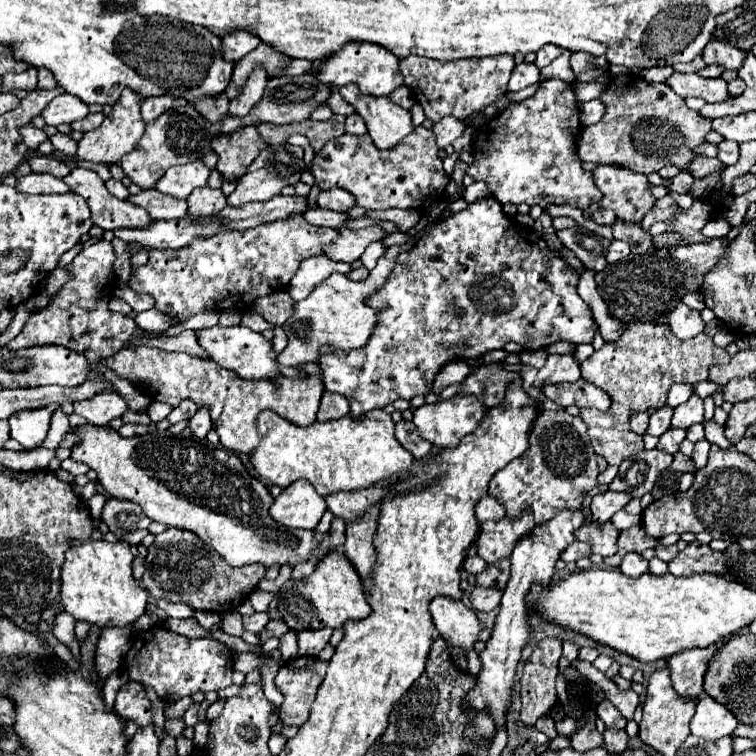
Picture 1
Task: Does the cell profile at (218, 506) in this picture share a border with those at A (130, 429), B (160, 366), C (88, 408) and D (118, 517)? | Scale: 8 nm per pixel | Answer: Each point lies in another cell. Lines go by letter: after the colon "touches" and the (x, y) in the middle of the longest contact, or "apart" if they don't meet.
A: touches (132, 436)
B: touches (230, 450)
C: touches (97, 425)
D: touches (136, 503)

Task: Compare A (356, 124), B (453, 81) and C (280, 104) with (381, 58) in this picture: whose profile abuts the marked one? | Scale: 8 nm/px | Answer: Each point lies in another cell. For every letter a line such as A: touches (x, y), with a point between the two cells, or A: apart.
A: apart
B: touches (401, 72)
C: touches (320, 80)

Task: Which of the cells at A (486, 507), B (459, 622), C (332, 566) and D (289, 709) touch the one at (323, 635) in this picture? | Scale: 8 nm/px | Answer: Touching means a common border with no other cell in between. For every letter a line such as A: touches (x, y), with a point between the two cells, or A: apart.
A: apart
B: apart
C: touches (315, 629)
D: touches (307, 656)

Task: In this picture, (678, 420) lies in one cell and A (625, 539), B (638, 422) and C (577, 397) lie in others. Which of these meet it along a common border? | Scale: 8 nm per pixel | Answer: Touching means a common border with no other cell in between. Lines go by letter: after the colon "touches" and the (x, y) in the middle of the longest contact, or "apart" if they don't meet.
A: apart
B: apart
C: apart

